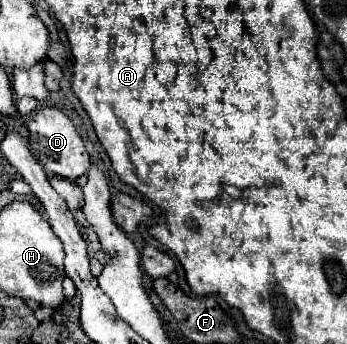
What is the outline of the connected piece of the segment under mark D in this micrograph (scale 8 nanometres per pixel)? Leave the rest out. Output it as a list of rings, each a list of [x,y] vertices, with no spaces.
[[[42,107],[36,113],[32,113],[32,117],[26,121],[28,131],[30,131],[30,149],[34,151],[34,155],[38,157],[38,161],[42,163],[44,171],[48,175],[60,175],[64,179],[74,181],[76,177],[84,175],[88,171],[88,167],[92,165],[90,155],[74,127],[74,123],[70,121],[70,117],[66,117],[60,109],[56,107]]]

